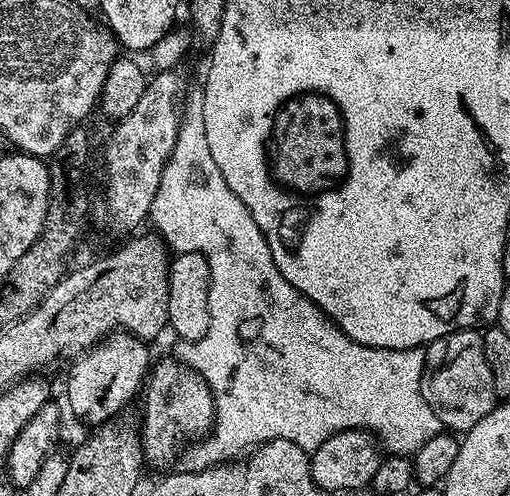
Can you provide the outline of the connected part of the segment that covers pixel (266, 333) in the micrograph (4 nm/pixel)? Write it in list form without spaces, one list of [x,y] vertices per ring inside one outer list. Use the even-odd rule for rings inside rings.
[[[187,95],[184,101],[182,125],[178,127],[176,146],[164,166],[164,174],[160,178],[160,190],[156,190],[156,198],[152,202],[150,216],[152,217],[152,224],[154,220],[155,226],[153,225],[153,227],[155,229],[162,228],[158,230],[160,230],[160,235],[167,245],[202,246],[198,244],[214,244],[208,334],[204,334],[204,338],[199,340],[179,343],[177,345],[179,347],[178,352],[176,352],[177,359],[181,360],[186,367],[200,373],[206,385],[209,386],[210,392],[214,395],[214,427],[201,440],[191,443],[184,452],[184,457],[186,456],[185,467],[189,471],[199,472],[205,468],[212,468],[216,464],[233,461],[235,458],[241,457],[247,450],[253,450],[258,445],[266,444],[270,440],[296,442],[296,446],[313,450],[320,446],[323,438],[337,432],[347,432],[349,428],[357,428],[373,434],[387,453],[396,456],[410,456],[418,452],[420,446],[424,446],[424,442],[428,442],[428,438],[436,438],[439,432],[443,431],[440,418],[436,418],[436,414],[432,414],[432,406],[428,406],[428,402],[424,402],[424,394],[420,394],[422,371],[426,365],[426,353],[422,348],[384,350],[383,348],[369,348],[363,344],[358,344],[352,338],[345,336],[308,297],[300,294],[300,290],[296,290],[296,286],[292,286],[292,282],[288,282],[288,278],[284,278],[284,274],[280,274],[280,270],[276,270],[276,262],[272,258],[272,254],[268,252],[268,242],[264,238],[260,226],[256,226],[256,222],[252,218],[252,214],[248,214],[244,202],[240,202],[240,198],[236,198],[236,194],[232,194],[232,190],[228,190],[228,182],[224,182],[224,174],[220,174],[220,166],[216,166],[216,162],[212,159],[212,150],[208,150],[208,134],[204,134],[201,95]]]

